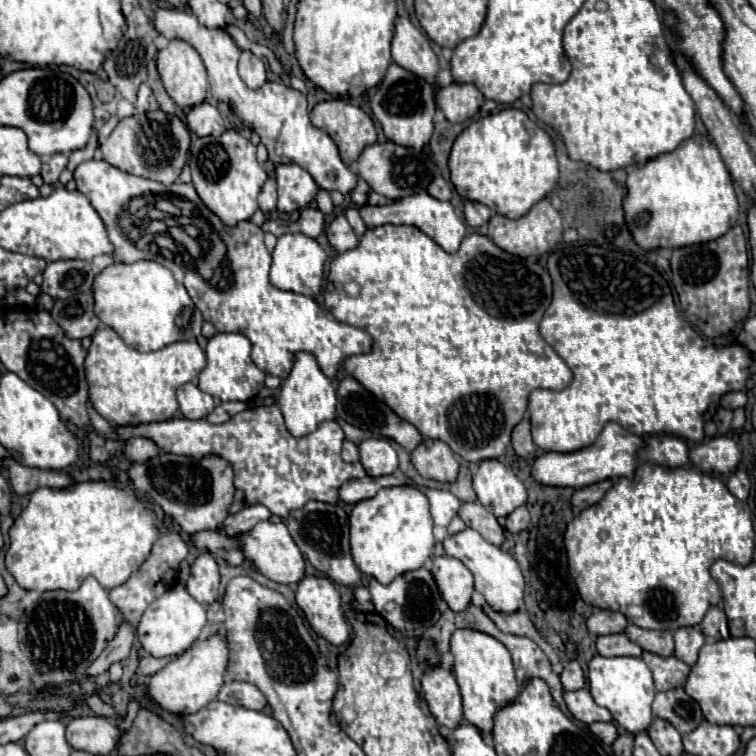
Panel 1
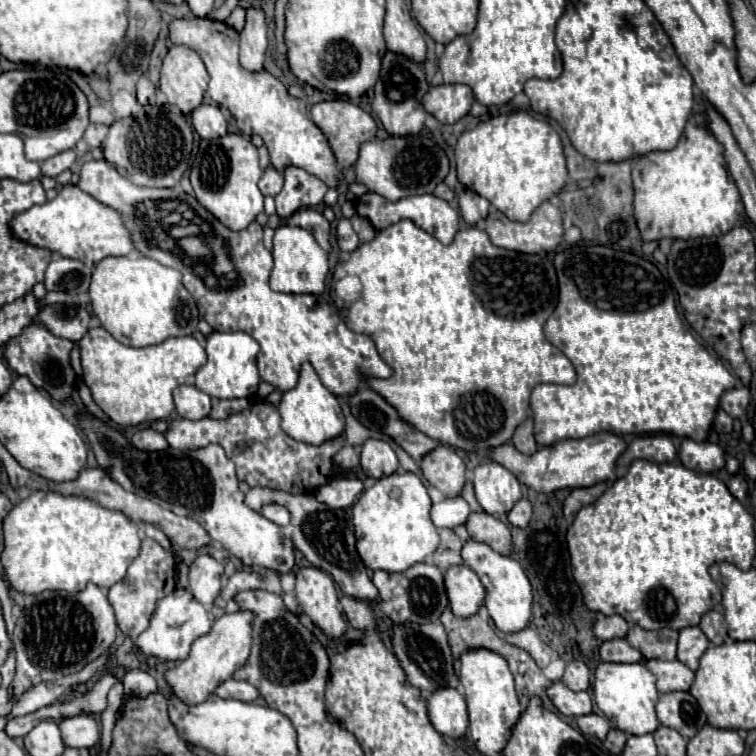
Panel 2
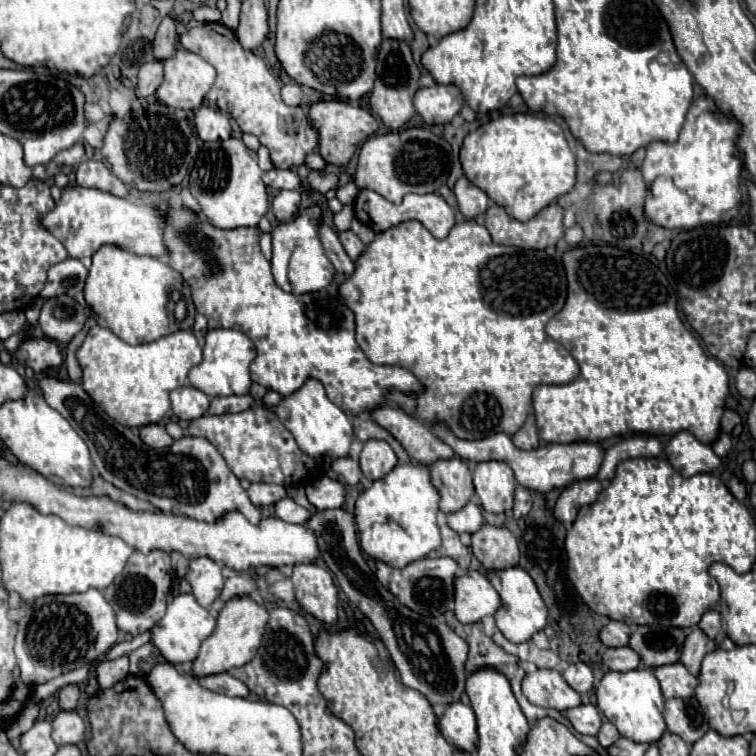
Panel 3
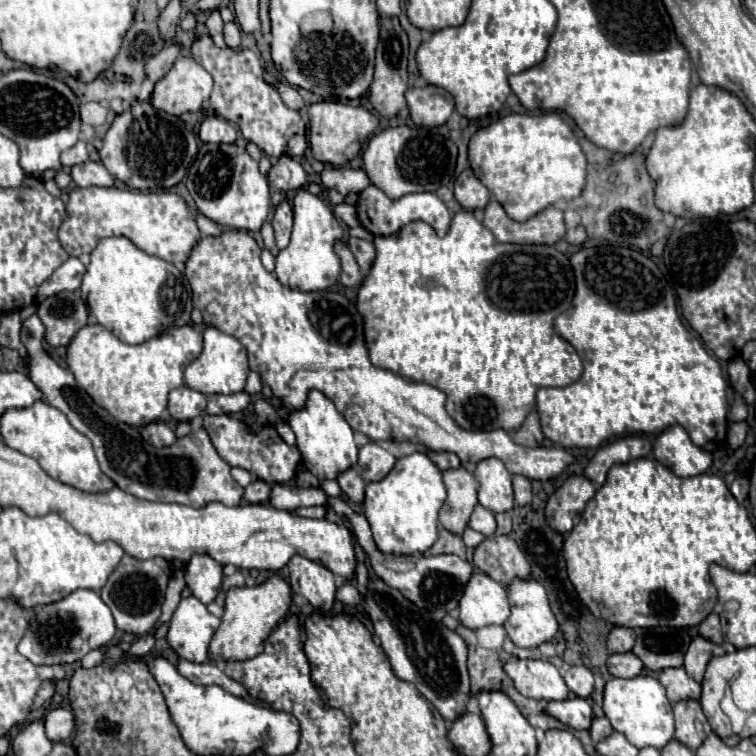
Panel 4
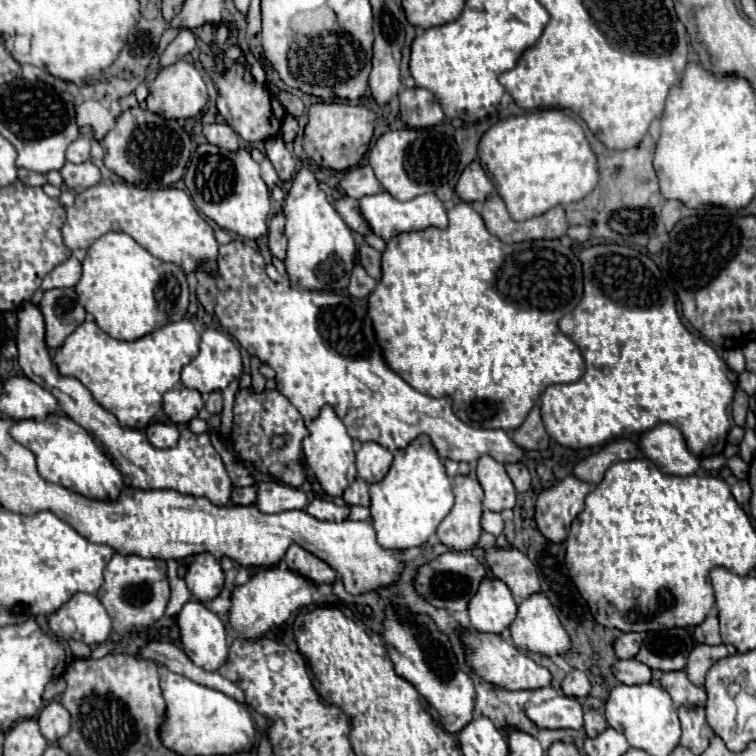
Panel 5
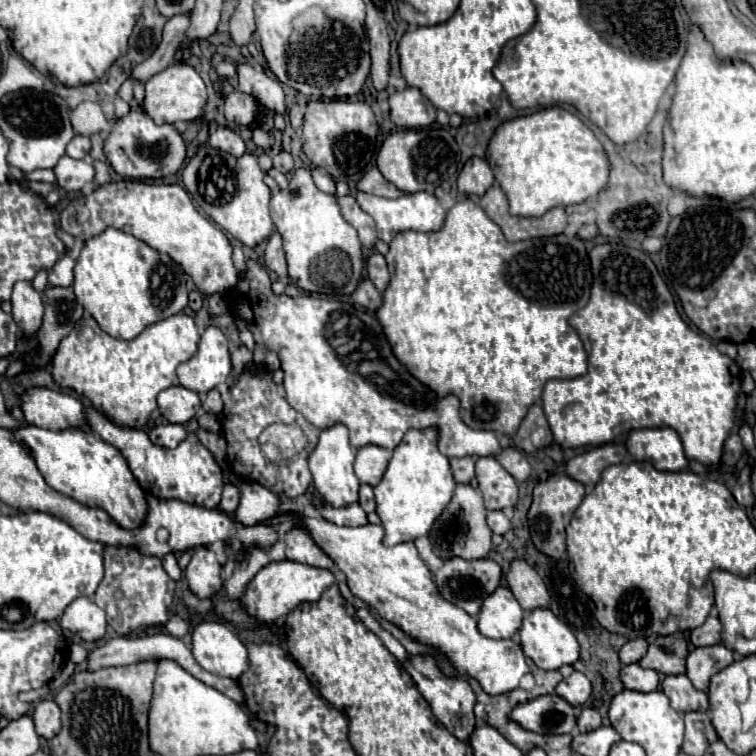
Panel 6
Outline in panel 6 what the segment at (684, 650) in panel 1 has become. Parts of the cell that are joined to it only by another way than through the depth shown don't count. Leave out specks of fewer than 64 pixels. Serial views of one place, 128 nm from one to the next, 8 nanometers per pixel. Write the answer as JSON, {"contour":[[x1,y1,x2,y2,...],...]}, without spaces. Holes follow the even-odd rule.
{"contour":[[724,644,694,648,686,660,686,676,698,690,706,692,710,678,720,670,724,670,726,666,730,666,732,662,734,662,734,652,728,650]]}

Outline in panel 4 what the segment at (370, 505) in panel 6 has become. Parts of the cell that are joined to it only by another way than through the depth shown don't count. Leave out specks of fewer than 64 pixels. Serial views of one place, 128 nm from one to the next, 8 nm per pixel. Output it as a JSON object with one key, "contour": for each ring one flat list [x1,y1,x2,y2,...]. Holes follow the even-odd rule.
{"contour":[[350,468,350,470,342,472,342,474,338,476,338,484,340,484,340,488,342,488,344,496,346,496,350,502,362,504,366,482,360,478,360,474,358,474,354,468]]}

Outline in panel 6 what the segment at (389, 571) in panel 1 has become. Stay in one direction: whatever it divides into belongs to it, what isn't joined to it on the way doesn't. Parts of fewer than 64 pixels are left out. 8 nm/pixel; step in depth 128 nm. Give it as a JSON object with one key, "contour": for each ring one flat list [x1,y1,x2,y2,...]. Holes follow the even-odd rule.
{"contour":[[424,428,424,430,408,430,402,438,402,442,394,448,394,456,388,462,388,470,382,478,382,482,374,488,376,494,376,512,382,520,382,526,386,530,384,536,384,544,394,546,400,542,406,542,410,538,418,538,418,536,426,536,436,520,436,516,440,516,440,512,446,508,448,500,452,498,454,492,454,478,452,478,452,470,448,464,448,458,444,454,440,454,438,450,438,430,436,428]]}

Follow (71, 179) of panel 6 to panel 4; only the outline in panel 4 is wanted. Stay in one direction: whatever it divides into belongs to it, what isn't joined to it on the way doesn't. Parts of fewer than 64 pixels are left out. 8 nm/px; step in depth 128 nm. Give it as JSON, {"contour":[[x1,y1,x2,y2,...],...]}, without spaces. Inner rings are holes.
{"contour":[[84,162,78,166,72,166,70,172,72,180,78,184,78,188,88,188,88,186,112,186,114,178,110,176,110,172,98,164,98,162]]}

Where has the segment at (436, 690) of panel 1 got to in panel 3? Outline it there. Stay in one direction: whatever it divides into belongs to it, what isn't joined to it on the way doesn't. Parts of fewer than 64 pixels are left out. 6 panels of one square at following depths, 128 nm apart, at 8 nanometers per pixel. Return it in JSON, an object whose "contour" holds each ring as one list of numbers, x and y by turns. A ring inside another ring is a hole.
{"contour":[[462,702,448,704,440,718,440,734,448,740,448,744,464,752,472,752,478,742,474,710]]}

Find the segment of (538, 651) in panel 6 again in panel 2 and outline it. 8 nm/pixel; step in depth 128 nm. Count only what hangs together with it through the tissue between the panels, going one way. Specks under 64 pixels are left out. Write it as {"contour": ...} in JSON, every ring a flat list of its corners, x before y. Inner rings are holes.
{"contour":[[470,540,462,546,462,558,480,576,484,588,488,588,486,608,488,608,490,618,494,620,496,628,504,634,514,634,514,632,528,628,530,618,532,618,534,596,532,596,532,586,530,586,530,580,526,578,524,568,514,558,500,556,488,544,474,542,474,540]]}

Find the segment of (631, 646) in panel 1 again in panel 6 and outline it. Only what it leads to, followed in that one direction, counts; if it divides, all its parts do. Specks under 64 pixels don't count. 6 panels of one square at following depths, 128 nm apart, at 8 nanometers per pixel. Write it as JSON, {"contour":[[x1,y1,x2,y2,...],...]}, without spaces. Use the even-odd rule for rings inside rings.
{"contour":[[638,664,622,666,620,678,622,678,622,682,624,682,624,686,628,690,652,692,652,690,658,688,658,672,656,670,648,670,648,668,640,668]]}

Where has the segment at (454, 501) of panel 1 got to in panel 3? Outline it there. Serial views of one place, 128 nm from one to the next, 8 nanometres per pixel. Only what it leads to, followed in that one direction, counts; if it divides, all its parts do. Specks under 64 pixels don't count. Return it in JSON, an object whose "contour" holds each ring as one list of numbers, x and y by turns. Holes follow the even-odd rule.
{"contour":[[468,502,460,512,452,512,446,516,448,526,456,532,476,532,482,528,484,524,484,516,482,510,476,502]]}

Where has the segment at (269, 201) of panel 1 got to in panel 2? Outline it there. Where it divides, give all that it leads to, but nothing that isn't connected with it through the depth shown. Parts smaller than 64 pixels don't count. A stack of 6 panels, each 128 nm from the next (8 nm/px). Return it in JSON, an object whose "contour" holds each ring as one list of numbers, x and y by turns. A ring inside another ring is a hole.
{"contour":[[268,168,266,172,264,172,264,176,260,178,260,190,262,190,262,194,264,196,276,196,276,192,280,192,280,188,284,186,284,174,282,172,278,172,276,168]]}

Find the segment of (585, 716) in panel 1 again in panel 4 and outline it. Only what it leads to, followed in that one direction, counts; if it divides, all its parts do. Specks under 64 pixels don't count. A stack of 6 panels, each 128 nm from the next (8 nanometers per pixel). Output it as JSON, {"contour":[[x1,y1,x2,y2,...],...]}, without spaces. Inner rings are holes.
{"contour":[[514,660,504,662,504,672,512,678,522,696,534,700,564,700,568,686,558,668,546,660]]}

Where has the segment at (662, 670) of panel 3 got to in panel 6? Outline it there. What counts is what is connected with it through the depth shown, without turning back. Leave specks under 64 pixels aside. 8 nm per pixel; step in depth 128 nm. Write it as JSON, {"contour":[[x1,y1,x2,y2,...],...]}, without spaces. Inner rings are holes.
{"contour":[[666,676,662,682,662,692,668,696,672,708,678,712,706,712,708,696,692,686,688,676]]}

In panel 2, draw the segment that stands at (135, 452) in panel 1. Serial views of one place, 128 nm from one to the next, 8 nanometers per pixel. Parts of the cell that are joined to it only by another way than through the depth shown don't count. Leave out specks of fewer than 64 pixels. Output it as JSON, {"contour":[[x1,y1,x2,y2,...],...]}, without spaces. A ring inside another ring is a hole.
{"contour":[[142,428,138,430,134,436,132,436,132,444,136,444,136,448,144,448,144,450,164,450,168,448,168,442,166,442,166,436,152,430,152,428]]}

